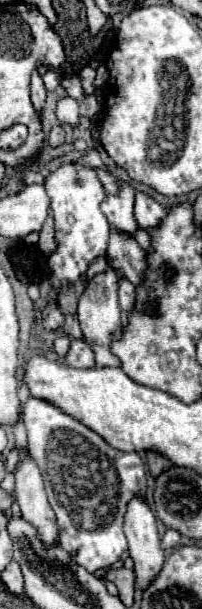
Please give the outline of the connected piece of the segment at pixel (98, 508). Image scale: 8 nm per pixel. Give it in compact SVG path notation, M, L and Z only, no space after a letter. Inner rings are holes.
M27 399L23 421L29 435L27 449L41 469L49 505L57 515L59 545L89 573L115 565L127 551L123 533L127 503L147 495L141 457L113 449L103 437L43 399Z

